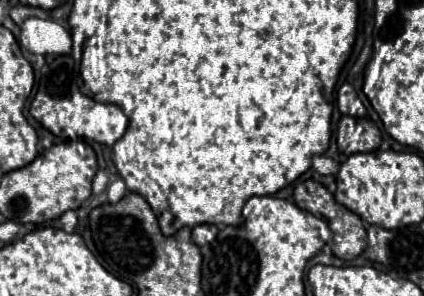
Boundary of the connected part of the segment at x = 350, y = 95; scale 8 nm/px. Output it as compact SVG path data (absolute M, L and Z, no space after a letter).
M348 83L338 88L336 104L343 115L351 115L356 118L366 115L366 108L354 88Z

